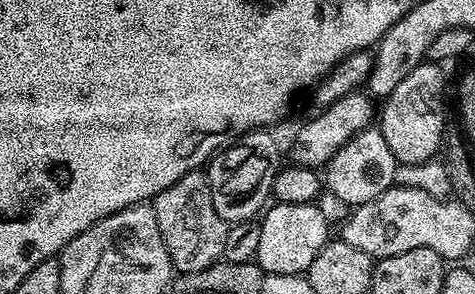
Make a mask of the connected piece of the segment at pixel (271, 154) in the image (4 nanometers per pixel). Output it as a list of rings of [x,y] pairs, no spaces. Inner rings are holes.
[[[268,129],[247,131],[220,148],[206,164],[214,209],[225,223],[247,223],[265,210],[272,194],[272,182],[281,166],[280,147]],[[257,214],[257,215],[256,215]]]

